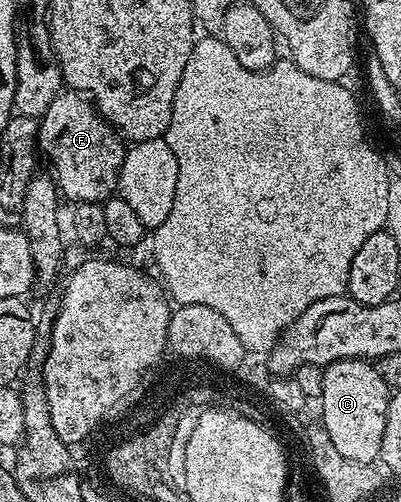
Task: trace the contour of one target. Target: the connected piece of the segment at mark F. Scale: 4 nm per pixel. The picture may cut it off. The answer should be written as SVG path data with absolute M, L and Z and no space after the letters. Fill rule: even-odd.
M68 88L62 89L37 123L37 140L44 157L46 154L53 165L52 173L58 191L66 199L69 197L70 203L105 203L117 194L117 181L123 168L126 147L117 131L106 122L86 95Z

